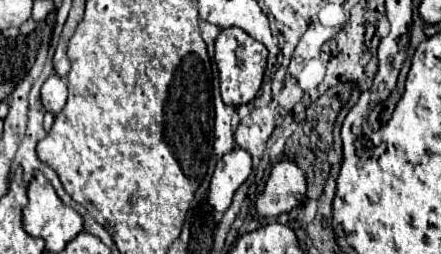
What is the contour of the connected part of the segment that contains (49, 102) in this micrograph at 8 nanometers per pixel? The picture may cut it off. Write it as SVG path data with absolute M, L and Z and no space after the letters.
M49 76L41 88L41 104L47 112L57 114L67 102L67 86L59 76Z

